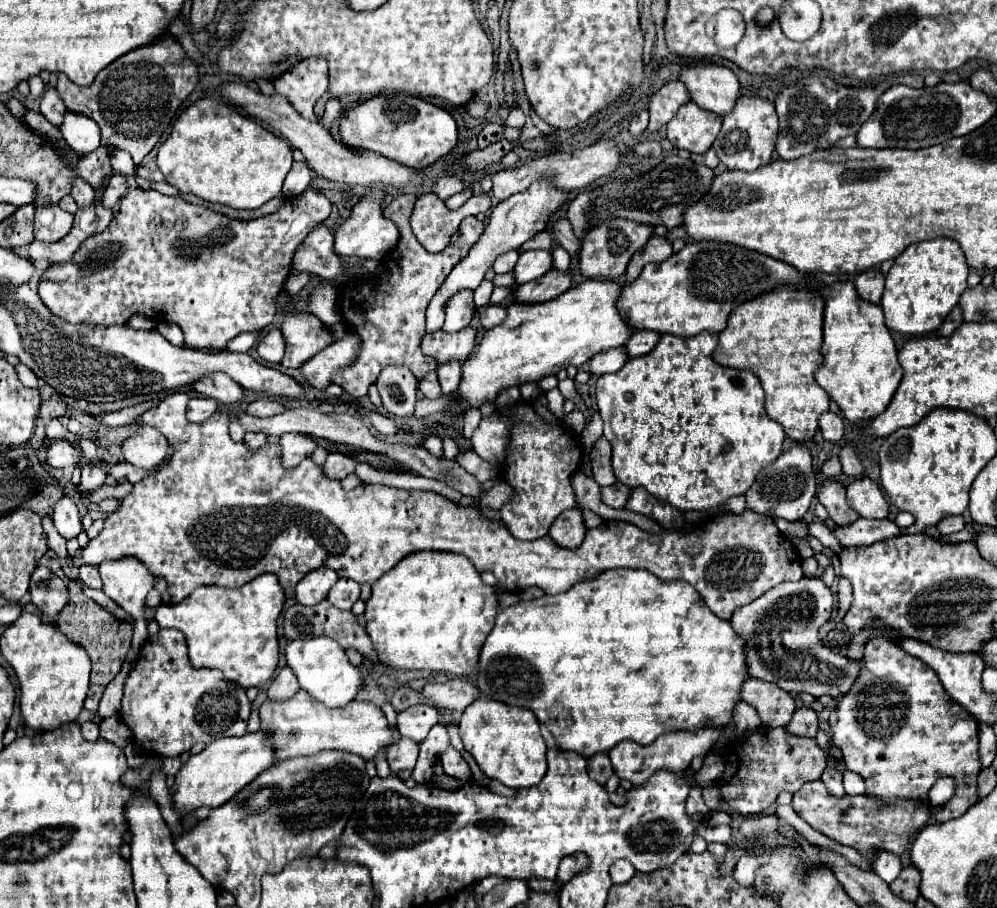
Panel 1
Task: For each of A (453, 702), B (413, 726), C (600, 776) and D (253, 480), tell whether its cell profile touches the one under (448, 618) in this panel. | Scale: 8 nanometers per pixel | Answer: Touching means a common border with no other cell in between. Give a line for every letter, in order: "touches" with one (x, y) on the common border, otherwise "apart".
A: touches (462, 676)
B: apart
C: apart
D: touches (433, 550)

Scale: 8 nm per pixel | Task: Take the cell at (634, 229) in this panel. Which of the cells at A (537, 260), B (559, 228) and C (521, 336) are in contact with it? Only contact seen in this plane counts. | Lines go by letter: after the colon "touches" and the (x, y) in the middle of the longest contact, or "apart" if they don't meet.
A: apart
B: touches (580, 249)
C: touches (602, 278)

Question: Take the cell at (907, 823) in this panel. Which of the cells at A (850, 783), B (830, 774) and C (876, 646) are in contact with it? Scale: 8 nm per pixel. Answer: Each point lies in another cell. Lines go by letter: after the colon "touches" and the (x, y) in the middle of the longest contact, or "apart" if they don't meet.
A: touches (855, 795)
B: touches (830, 790)
C: touches (908, 799)

